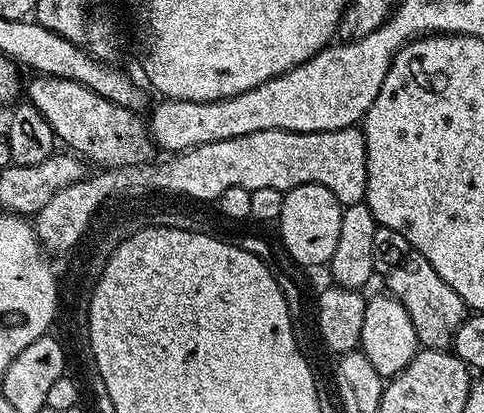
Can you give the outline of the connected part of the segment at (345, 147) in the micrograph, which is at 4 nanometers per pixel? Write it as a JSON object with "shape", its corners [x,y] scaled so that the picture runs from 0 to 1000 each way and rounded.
{"shape":[[[723,305],[721,310],[705,310],[702,315],[665,315],[663,320],[597,320],[595,315],[550,315],[548,320],[523,320],[521,324],[508,324],[506,329],[490,329],[488,334],[475,334],[473,339],[448,339],[446,344],[434,344],[432,349],[415,349],[413,354],[401,354],[397,363],[382,363],[364,370],[347,392],[310,392],[295,395],[291,400],[267,400],[227,404],[209,414],[202,414],[200,424],[182,424],[167,438],[155,438],[151,446],[126,455],[126,465],[118,465],[118,475],[110,475],[110,484],[101,484],[89,504],[76,511],[68,521],[68,545],[72,550],[72,564],[79,567],[83,588],[91,608],[107,610],[105,605],[136,605],[147,610],[155,603],[163,574],[176,562],[176,535],[188,528],[188,518],[202,504],[202,489],[217,489],[233,482],[277,482],[298,477],[306,465],[329,465],[320,460],[339,460],[345,475],[376,475],[380,482],[405,484],[413,479],[415,487],[428,489],[434,484],[450,484],[457,475],[457,465],[465,465],[471,455],[506,455],[508,460],[529,460],[531,455],[572,455],[587,465],[614,455],[622,446],[663,446],[663,455],[680,455],[680,465],[688,465],[688,475],[696,475],[696,484],[711,499],[727,499],[740,489],[752,487],[758,477],[758,370],[754,368],[754,329],[748,312]]]}

